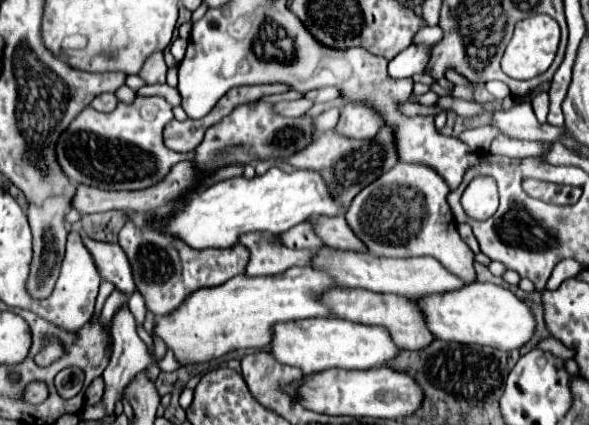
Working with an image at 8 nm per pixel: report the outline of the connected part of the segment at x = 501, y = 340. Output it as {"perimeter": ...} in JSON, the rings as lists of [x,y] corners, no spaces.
{"perimeter":[[[476,281],[464,285],[462,289],[432,293],[420,297],[418,301],[412,301],[420,307],[428,331],[442,341],[460,341],[464,345],[492,345],[496,349],[512,351],[526,345],[534,331],[534,315],[530,313],[530,309],[512,291],[494,283]]]}

